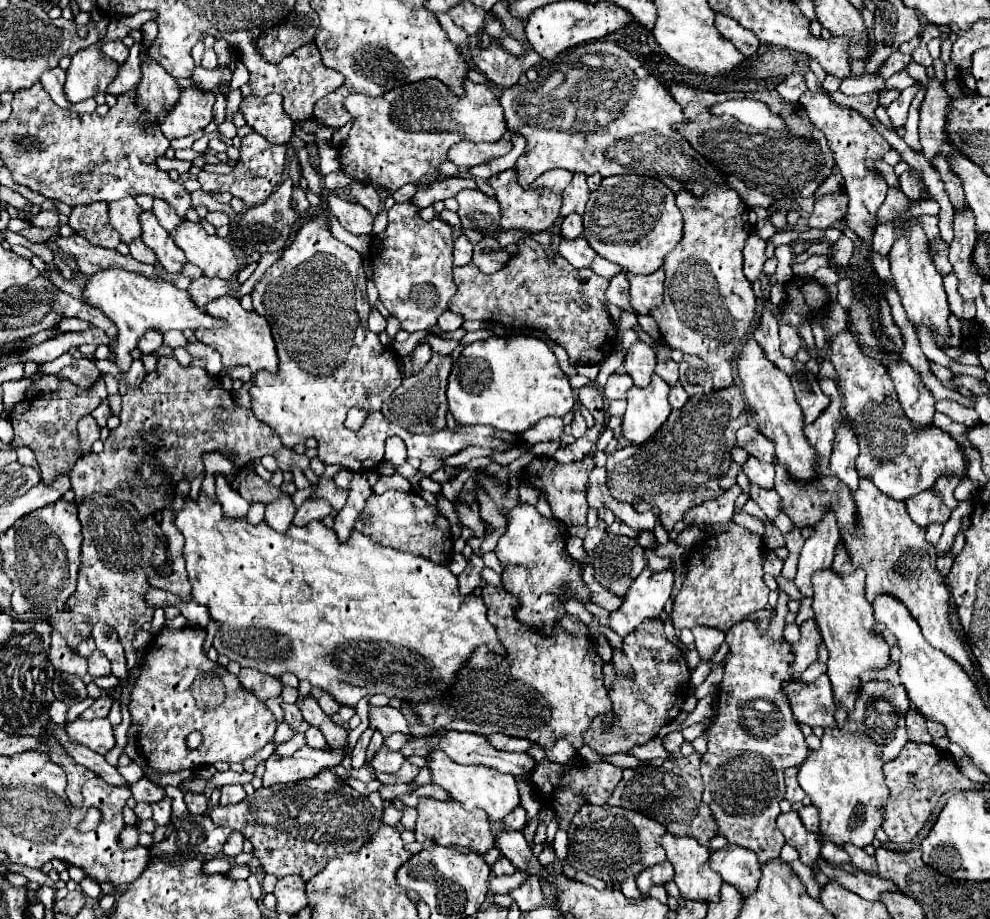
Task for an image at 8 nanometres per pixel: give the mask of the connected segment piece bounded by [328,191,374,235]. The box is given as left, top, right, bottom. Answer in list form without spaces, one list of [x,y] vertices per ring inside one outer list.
[[[334,191],[328,193],[328,203],[332,213],[340,219],[340,223],[354,235],[368,235],[372,231],[372,213],[368,213],[368,209],[364,209],[364,205],[356,203],[356,201],[346,201],[340,199]]]

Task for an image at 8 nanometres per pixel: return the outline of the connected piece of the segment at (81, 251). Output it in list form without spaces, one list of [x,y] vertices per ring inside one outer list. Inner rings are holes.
[[[74,233],[74,239],[72,237],[62,237],[58,235],[56,237],[56,245],[72,255],[80,267],[80,271],[84,275],[92,273],[92,269],[100,269],[100,267],[108,267],[108,265],[118,265],[122,269],[128,269],[128,271],[136,271],[136,273],[144,273],[146,277],[158,277],[158,271],[154,265],[146,265],[146,263],[140,263],[136,259],[132,259],[130,255],[120,255],[118,251],[112,251],[112,249],[102,249],[102,247],[96,247],[96,245],[90,245],[84,237],[80,237],[78,233]]]

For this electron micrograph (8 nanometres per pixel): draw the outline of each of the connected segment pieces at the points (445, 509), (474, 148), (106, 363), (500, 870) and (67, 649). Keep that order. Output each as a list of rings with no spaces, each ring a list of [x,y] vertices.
[[[441,493],[435,495],[437,499],[437,509],[439,513],[447,518],[452,524],[456,524],[459,526],[459,518],[457,513],[455,512],[454,505],[447,500]]]
[[[502,137],[494,143],[472,143],[472,141],[460,141],[448,149],[446,159],[452,161],[458,167],[474,167],[480,163],[486,163],[492,157],[506,155],[512,149],[512,143],[508,137]]]
[[[109,359],[97,360],[96,366],[98,367],[101,373],[104,373],[104,375],[111,374],[117,379],[117,381],[119,381],[120,370],[118,366],[115,364],[115,362],[110,361]]]
[[[500,855],[499,859],[492,865],[492,873],[494,875],[512,875],[516,871],[516,867],[510,863],[509,859],[504,859],[504,855]]]
[[[56,631],[52,633],[52,647],[50,647],[50,663],[56,669],[62,671],[70,671],[76,673],[80,677],[84,677],[88,673],[88,661],[84,657],[80,657],[80,653],[76,649],[72,649]]]

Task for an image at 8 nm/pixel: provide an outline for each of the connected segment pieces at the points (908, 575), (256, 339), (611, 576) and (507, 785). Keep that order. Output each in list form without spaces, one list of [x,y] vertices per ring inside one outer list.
[[[860,477],[858,489],[852,493],[856,505],[856,527],[840,529],[840,537],[852,557],[852,565],[866,571],[866,597],[872,601],[876,593],[892,593],[908,607],[910,615],[918,621],[922,635],[936,649],[958,661],[972,675],[972,661],[960,635],[948,621],[950,591],[944,577],[936,569],[934,545],[924,539],[924,529],[916,525],[906,511],[904,501],[896,501],[872,483],[868,477]]]
[[[232,295],[218,297],[218,299],[210,301],[204,307],[204,311],[210,317],[226,321],[226,325],[220,327],[220,329],[196,329],[194,335],[196,335],[198,341],[202,341],[204,345],[210,345],[212,349],[216,349],[222,355],[224,367],[246,365],[246,367],[250,367],[252,373],[256,373],[260,369],[276,373],[276,369],[278,369],[276,345],[274,345],[274,339],[272,339],[272,333],[270,333],[270,325],[264,317],[260,317],[256,311],[244,311],[240,301],[234,299]]]
[[[606,533],[592,553],[576,561],[592,565],[594,579],[616,597],[622,597],[628,591],[630,581],[646,567],[644,549],[634,539],[614,533]]]
[[[430,749],[428,751],[428,769],[432,773],[432,783],[442,787],[454,801],[462,803],[464,809],[472,811],[476,807],[484,809],[492,821],[504,819],[516,805],[520,805],[520,795],[516,787],[516,779],[508,773],[500,773],[486,765],[460,765],[452,761],[444,751]]]

